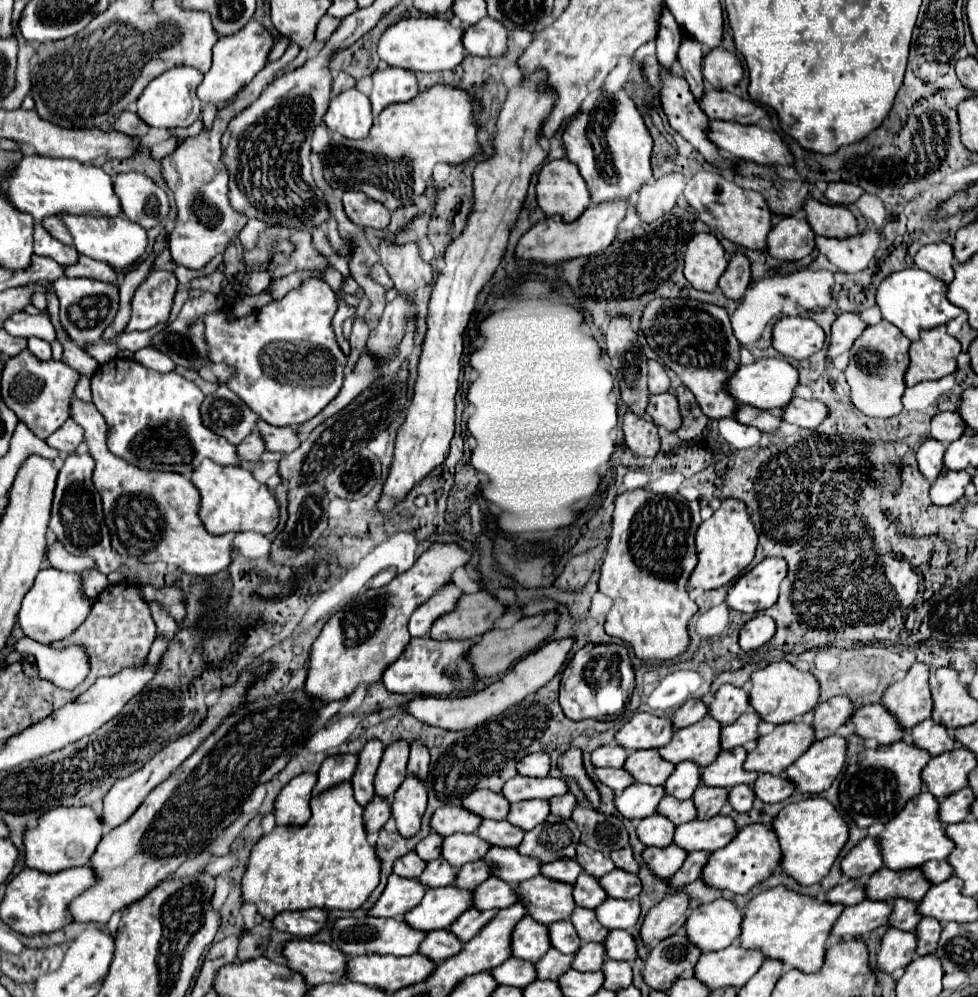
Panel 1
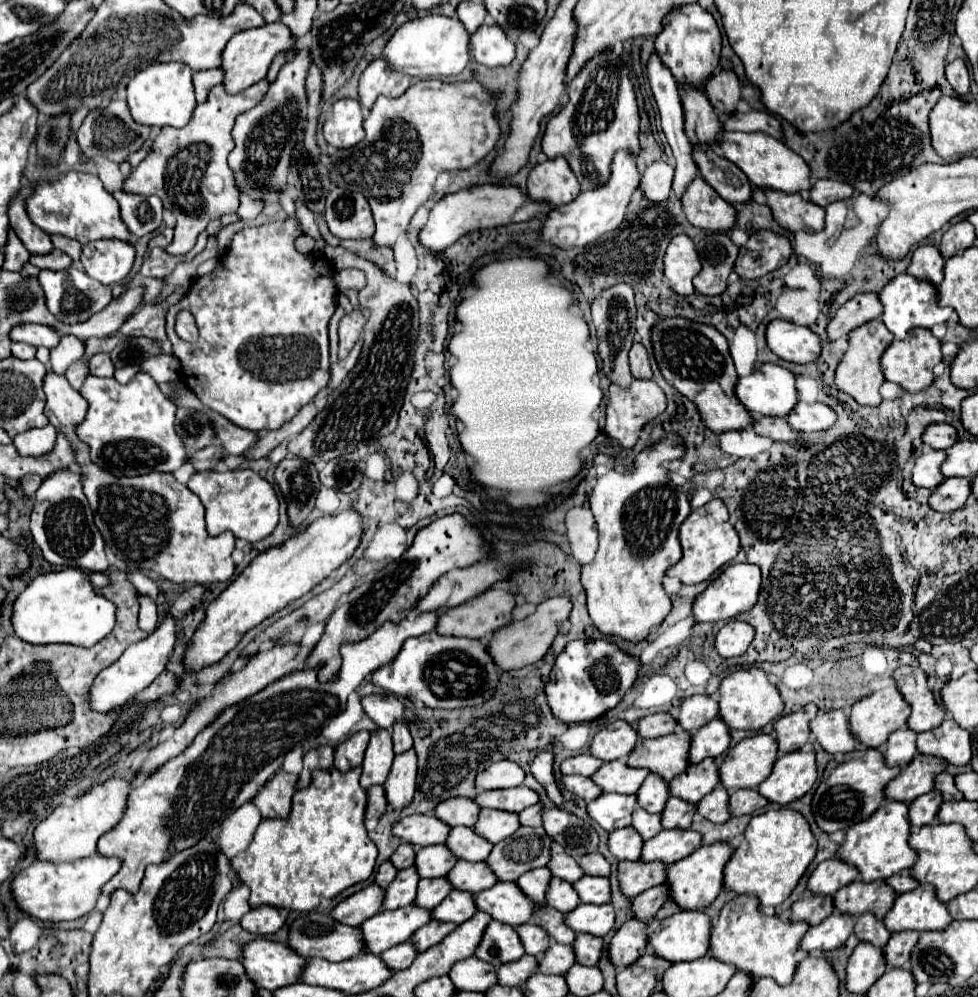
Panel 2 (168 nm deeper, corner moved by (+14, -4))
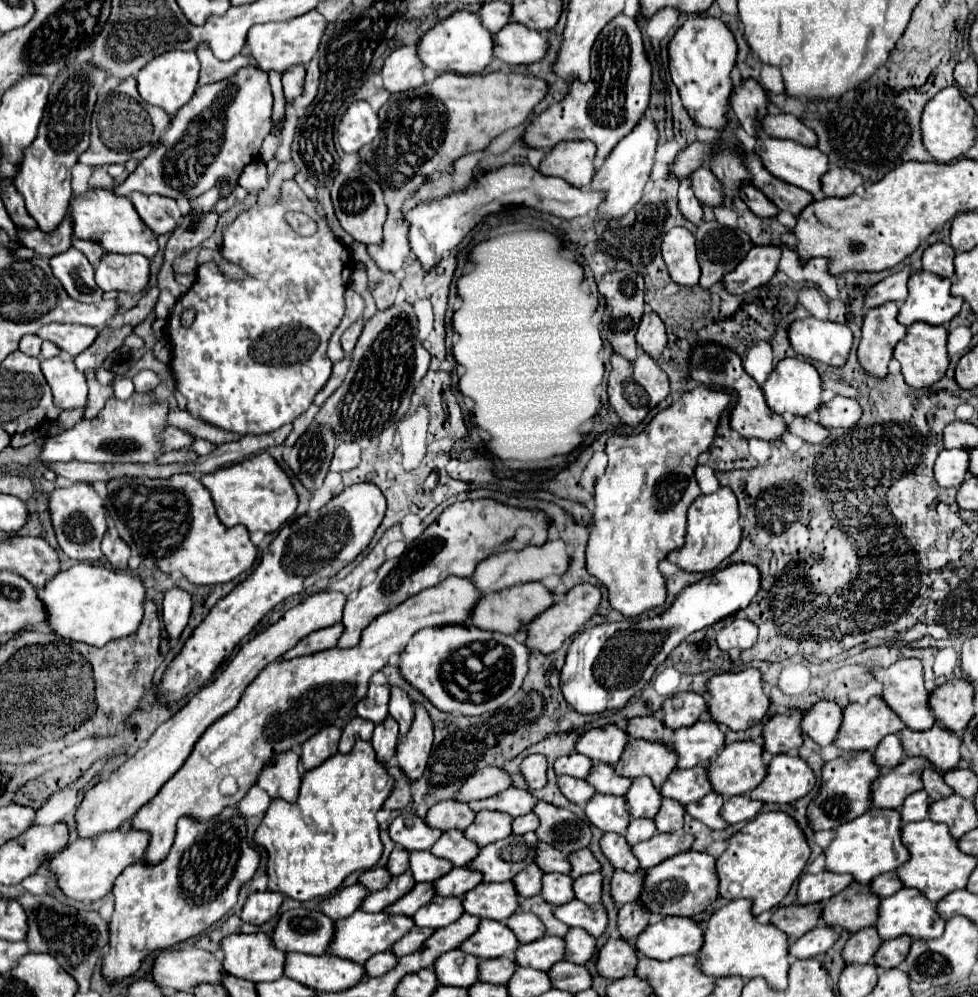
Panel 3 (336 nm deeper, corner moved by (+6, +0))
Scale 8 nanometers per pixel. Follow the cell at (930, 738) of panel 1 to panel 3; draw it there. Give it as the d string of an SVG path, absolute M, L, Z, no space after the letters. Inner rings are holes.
M888 734L880 744L878 748L874 750L874 762L882 768L882 770L892 770L900 764L902 760L902 744L898 740L898 734Z

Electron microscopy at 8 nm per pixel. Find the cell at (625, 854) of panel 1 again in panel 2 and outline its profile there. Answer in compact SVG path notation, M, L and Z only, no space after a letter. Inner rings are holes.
M594 852L594 854L588 854L588 856L580 858L580 866L590 876L610 876L610 872L612 872L608 860L600 852Z

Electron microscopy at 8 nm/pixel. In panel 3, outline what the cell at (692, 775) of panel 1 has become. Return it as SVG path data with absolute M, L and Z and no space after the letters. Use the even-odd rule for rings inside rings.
M634 778L630 790L626 792L626 804L630 808L630 818L654 818L660 808L662 796L650 778Z

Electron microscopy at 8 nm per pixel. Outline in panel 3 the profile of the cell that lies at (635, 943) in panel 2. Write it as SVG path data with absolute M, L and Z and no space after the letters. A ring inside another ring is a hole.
M610 938L598 952L596 970L600 976L608 980L618 980L630 976L636 968L636 962L638 962L636 948L630 942Z

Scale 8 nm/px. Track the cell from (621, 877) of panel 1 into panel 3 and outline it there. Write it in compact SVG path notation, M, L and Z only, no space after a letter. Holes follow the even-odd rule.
M600 872L584 874L578 880L574 880L574 894L584 904L598 904L600 892L602 892L602 874Z

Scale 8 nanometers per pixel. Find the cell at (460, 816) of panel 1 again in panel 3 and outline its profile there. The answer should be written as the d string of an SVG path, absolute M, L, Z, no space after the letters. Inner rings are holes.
M402 810L388 828L390 838L402 846L408 852L414 850L430 850L434 842L440 838L442 832L426 826L426 822L420 816L414 816L406 810Z

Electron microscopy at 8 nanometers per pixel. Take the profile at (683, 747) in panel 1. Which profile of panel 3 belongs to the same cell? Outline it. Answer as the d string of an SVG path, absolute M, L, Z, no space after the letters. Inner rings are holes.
M628 740L622 752L622 758L614 766L620 776L636 778L648 776L656 788L668 778L668 774L676 768L678 756L662 744L646 742L646 740Z

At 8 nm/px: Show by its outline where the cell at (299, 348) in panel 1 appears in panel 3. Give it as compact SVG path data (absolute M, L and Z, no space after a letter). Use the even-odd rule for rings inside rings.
M284 180L282 186L280 186L280 198L274 202L274 204L266 204L266 206L260 206L258 202L238 214L238 218L228 224L224 228L224 242L222 242L222 248L220 248L220 254L222 258L242 266L250 278L246 280L228 280L220 274L218 270L218 264L216 262L206 262L206 264L200 264L198 270L196 270L196 282L194 286L182 296L178 298L170 318L168 318L168 338L170 338L170 346L172 346L172 362L170 362L170 368L172 368L172 376L176 380L176 388L178 392L188 400L188 412L194 416L194 418L200 418L204 422L208 422L210 426L216 426L216 428L226 428L226 432L238 432L238 434L264 434L264 432L274 432L278 430L282 424L290 424L294 422L294 418L298 418L302 412L308 410L308 406L312 404L312 398L316 396L316 392L328 382L330 378L330 372L332 372L332 362L328 360L326 356L326 346L328 346L328 338L332 336L334 328L340 324L342 316L344 316L344 290L348 288L348 282L350 282L350 276L354 272L354 260L348 252L346 246L342 246L342 242L332 234L332 230L328 228L326 224L326 218L322 218L320 214L316 214L316 200L308 198L300 186L294 182L294 180ZM288 210L294 210L294 212L304 212L308 214L312 220L316 220L318 224L318 230L314 236L298 236L290 224L286 222L284 218L284 212ZM192 308L194 310L194 322L190 326L182 326L180 322L180 314L184 310Z

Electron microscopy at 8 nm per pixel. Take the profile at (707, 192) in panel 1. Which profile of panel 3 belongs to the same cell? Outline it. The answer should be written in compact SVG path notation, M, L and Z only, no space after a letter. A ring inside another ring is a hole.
M698 168L692 172L690 176L690 188L694 190L696 198L702 204L708 206L718 206L722 202L722 184L718 182L718 178L712 174L710 168Z

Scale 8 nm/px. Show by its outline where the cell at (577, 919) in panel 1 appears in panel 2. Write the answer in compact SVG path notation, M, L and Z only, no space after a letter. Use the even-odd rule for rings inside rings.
M544 906L544 908L536 910L536 914L534 914L532 920L536 924L540 924L556 942L560 942L560 944L572 944L574 942L576 932L570 932L570 928L566 928L564 914L558 912L556 908Z

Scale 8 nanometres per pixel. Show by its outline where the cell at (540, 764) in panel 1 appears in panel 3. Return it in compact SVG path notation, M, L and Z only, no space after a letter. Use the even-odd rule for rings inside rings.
M482 768L480 772L472 774L462 788L456 792L454 800L458 802L472 802L472 800L482 800L496 796L498 792L510 788L510 776L502 768Z

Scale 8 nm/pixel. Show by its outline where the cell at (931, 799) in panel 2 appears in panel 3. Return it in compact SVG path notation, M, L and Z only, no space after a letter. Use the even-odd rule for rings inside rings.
M924 790L914 792L912 796L908 796L900 808L900 816L902 822L918 822L928 818L928 806L930 806L930 798L926 796Z

